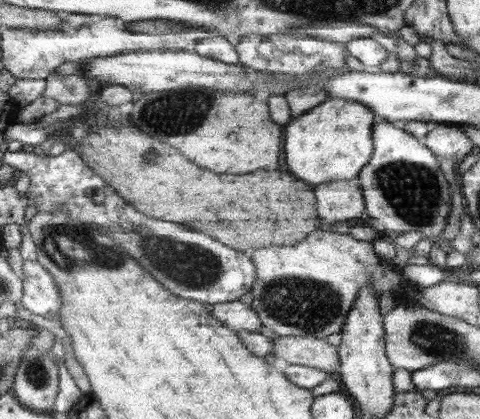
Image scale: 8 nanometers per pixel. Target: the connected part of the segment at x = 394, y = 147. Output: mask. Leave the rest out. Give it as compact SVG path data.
M388 120L374 122L373 135L374 154L360 176L367 214L381 220L389 237L416 230L436 244L452 212L452 190L440 168L440 158L417 136Z

